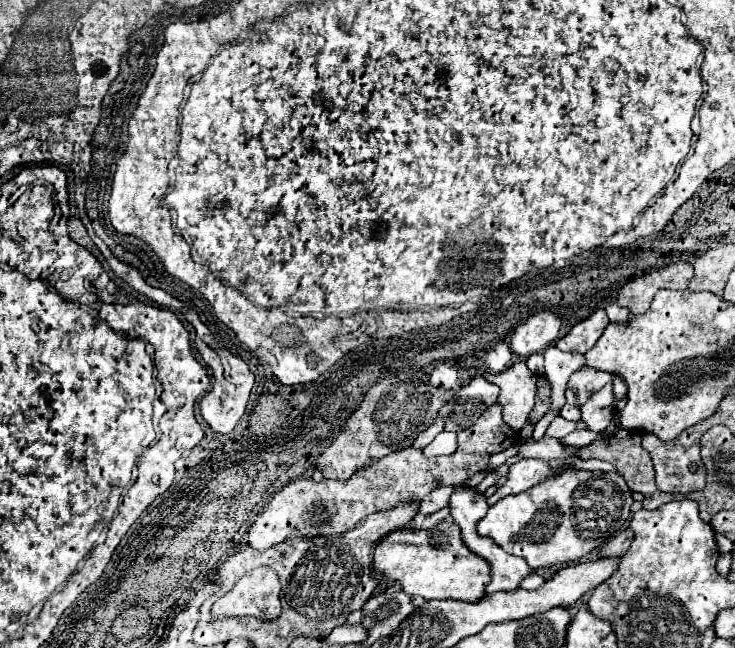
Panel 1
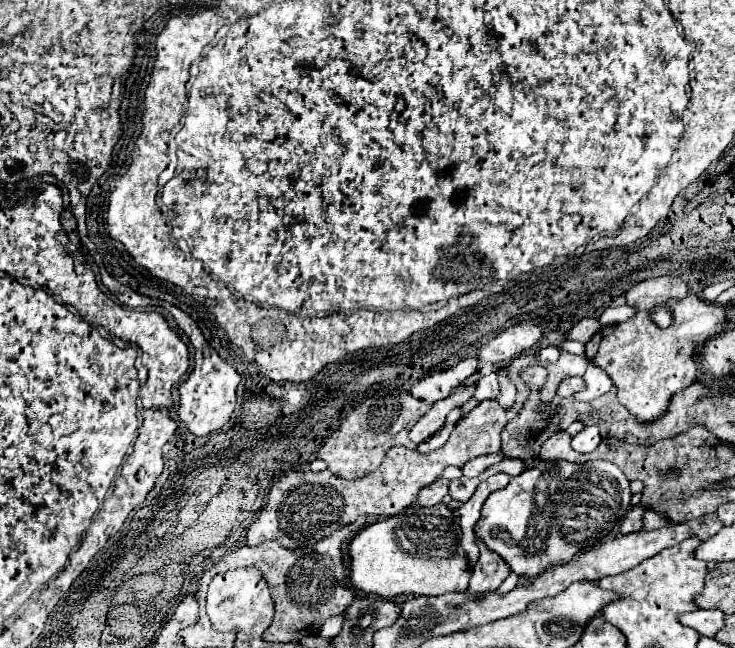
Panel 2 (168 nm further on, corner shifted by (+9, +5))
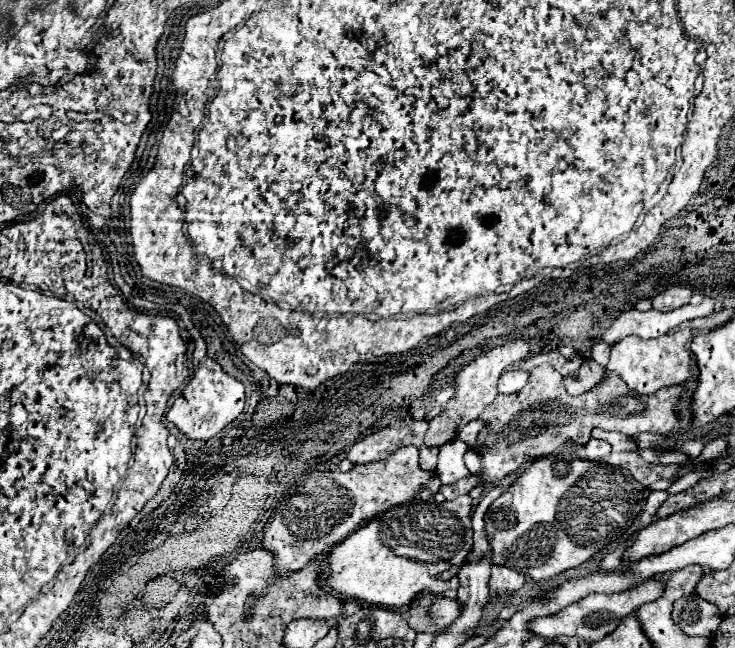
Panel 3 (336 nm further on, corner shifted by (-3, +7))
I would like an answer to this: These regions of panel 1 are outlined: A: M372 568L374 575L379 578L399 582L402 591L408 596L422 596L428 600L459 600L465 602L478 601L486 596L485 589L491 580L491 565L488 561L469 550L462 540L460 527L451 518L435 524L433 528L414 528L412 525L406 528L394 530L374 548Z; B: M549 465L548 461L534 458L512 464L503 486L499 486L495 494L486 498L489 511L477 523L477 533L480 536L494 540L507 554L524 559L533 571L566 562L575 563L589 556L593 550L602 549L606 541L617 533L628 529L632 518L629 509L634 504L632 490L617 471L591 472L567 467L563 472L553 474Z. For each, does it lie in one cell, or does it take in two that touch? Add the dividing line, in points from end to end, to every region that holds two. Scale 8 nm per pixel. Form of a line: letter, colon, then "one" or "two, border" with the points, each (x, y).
A: one
B: two, border (552, 474), (519, 493), (505, 495), (489, 507)

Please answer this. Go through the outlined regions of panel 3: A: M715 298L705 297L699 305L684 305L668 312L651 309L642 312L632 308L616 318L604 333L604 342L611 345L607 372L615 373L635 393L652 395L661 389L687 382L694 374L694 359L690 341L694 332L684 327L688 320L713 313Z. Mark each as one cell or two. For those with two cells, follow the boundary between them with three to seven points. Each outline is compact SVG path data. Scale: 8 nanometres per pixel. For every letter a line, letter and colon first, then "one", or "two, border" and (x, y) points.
A: two, border (683, 326), (679, 326), (666, 334), (654, 338), (645, 339), (630, 334), (611, 346)

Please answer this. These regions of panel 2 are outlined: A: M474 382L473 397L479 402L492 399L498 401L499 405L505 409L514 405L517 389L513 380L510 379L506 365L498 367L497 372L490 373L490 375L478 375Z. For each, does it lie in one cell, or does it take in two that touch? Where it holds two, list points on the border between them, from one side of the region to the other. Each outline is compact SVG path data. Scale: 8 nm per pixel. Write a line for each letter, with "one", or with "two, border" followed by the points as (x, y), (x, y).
A: two, border (497, 372), (498, 394), (495, 399)

